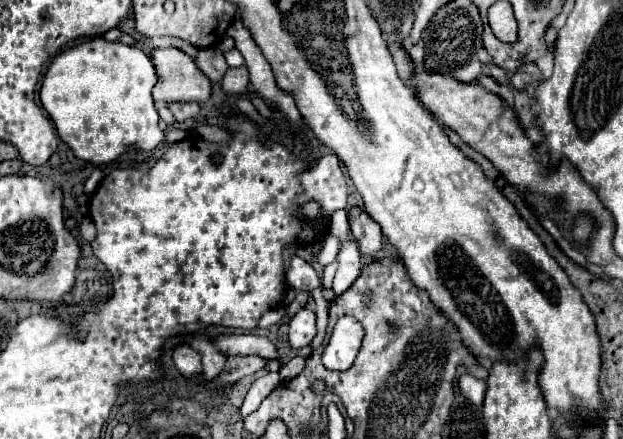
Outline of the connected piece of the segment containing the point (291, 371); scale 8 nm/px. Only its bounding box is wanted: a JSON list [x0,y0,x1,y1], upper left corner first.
[280,356,306,380]

